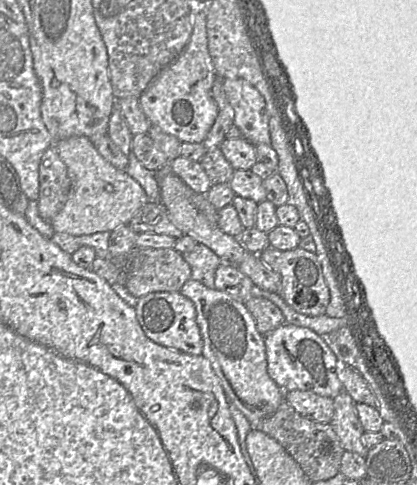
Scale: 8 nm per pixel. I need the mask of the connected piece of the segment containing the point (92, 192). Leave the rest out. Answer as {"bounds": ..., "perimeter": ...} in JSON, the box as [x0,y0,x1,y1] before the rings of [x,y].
{"bounds":[51,136,149,236],"perimeter":[[[74,136],[60,140],[54,145],[67,166],[71,181],[66,204],[51,220],[55,232],[73,236],[111,232],[121,225],[128,225],[136,212],[149,201],[141,185],[126,171],[119,170],[106,161],[91,139]]]}

